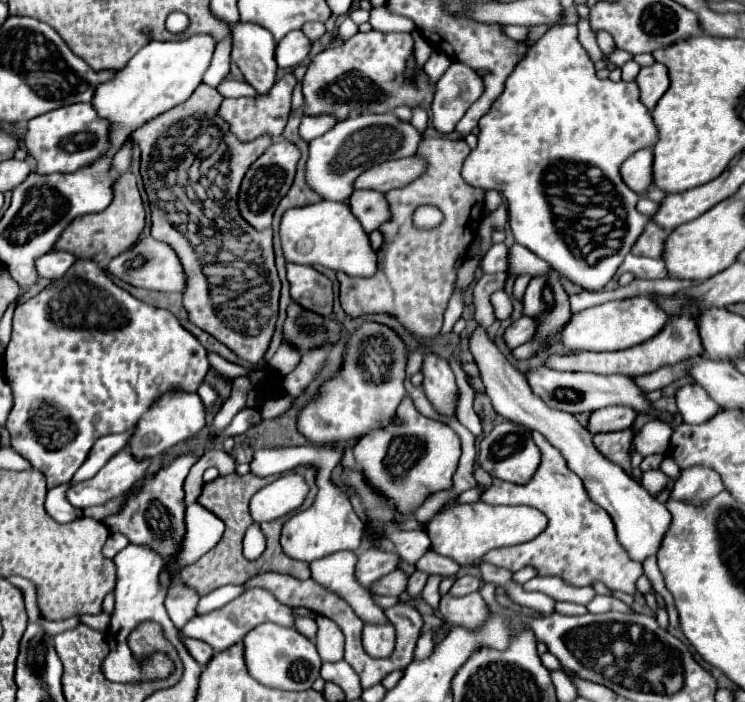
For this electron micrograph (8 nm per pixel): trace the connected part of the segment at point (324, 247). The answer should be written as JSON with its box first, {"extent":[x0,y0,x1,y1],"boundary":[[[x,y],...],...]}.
{"extent":[279,200,377,278],"boundary":[[[321,200],[309,206],[289,208],[281,216],[279,236],[287,262],[309,266],[321,264],[331,270],[341,270],[349,276],[361,278],[371,278],[377,272],[377,256],[371,250],[367,232],[361,228],[359,220],[351,214],[351,210],[341,202]]]}

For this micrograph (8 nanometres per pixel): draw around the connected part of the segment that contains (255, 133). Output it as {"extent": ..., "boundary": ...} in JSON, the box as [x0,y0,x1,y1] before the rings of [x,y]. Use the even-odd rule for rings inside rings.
{"extent":[217,72,295,142],"boundary":[[[287,72],[281,80],[275,82],[275,86],[269,90],[269,94],[263,94],[257,98],[225,98],[217,110],[217,116],[229,124],[229,130],[241,142],[251,142],[263,134],[269,134],[271,138],[279,138],[285,130],[285,124],[287,124],[287,118],[291,112],[293,86],[295,86],[295,76],[291,72]]]}

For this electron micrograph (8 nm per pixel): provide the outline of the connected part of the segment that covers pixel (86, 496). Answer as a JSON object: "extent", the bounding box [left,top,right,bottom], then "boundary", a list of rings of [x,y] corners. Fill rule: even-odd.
{"extent":[67,450,151,510],"boundary":[[[121,450],[93,478],[71,486],[67,492],[67,500],[75,508],[83,510],[121,498],[133,488],[137,480],[145,476],[149,464],[151,458],[137,460],[131,452]]]}

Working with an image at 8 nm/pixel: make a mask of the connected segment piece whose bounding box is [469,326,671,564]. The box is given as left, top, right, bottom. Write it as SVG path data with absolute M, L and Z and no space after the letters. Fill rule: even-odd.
M477 326L477 330L473 332L473 336L469 340L469 350L481 370L485 394L489 396L495 412L499 412L503 418L517 422L529 430L541 432L555 448L559 448L559 452L565 456L569 468L583 480L585 490L589 492L591 500L597 502L601 508L605 508L609 512L609 516L613 518L619 544L623 546L623 550L627 550L629 558L643 564L649 556L655 556L661 546L661 538L671 522L667 506L657 502L655 498L651 498L639 482L631 480L621 470L621 466L605 460L593 446L591 434L571 414L561 412L561 410L551 410L549 406L545 406L545 402L541 402L541 398L537 398L537 394L533 394L525 374L519 372L501 354L501 350L495 346L493 340L489 340L487 332L481 326Z

